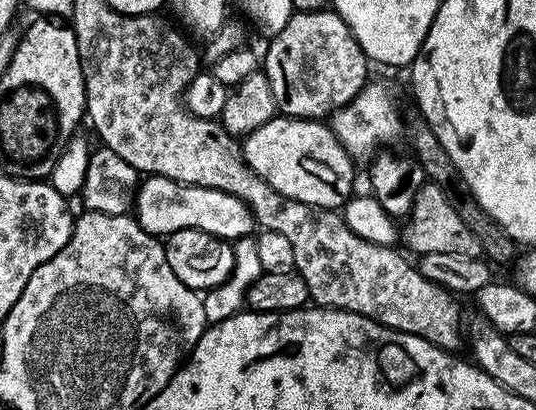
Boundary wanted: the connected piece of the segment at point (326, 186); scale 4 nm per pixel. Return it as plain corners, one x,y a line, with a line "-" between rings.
276,117
246,136
241,143
245,161
262,177
277,193
285,193
285,197
308,203
314,207
339,209
353,195
351,186
355,183
355,167
351,154
341,145
341,141
332,133
326,122
314,119
292,119

